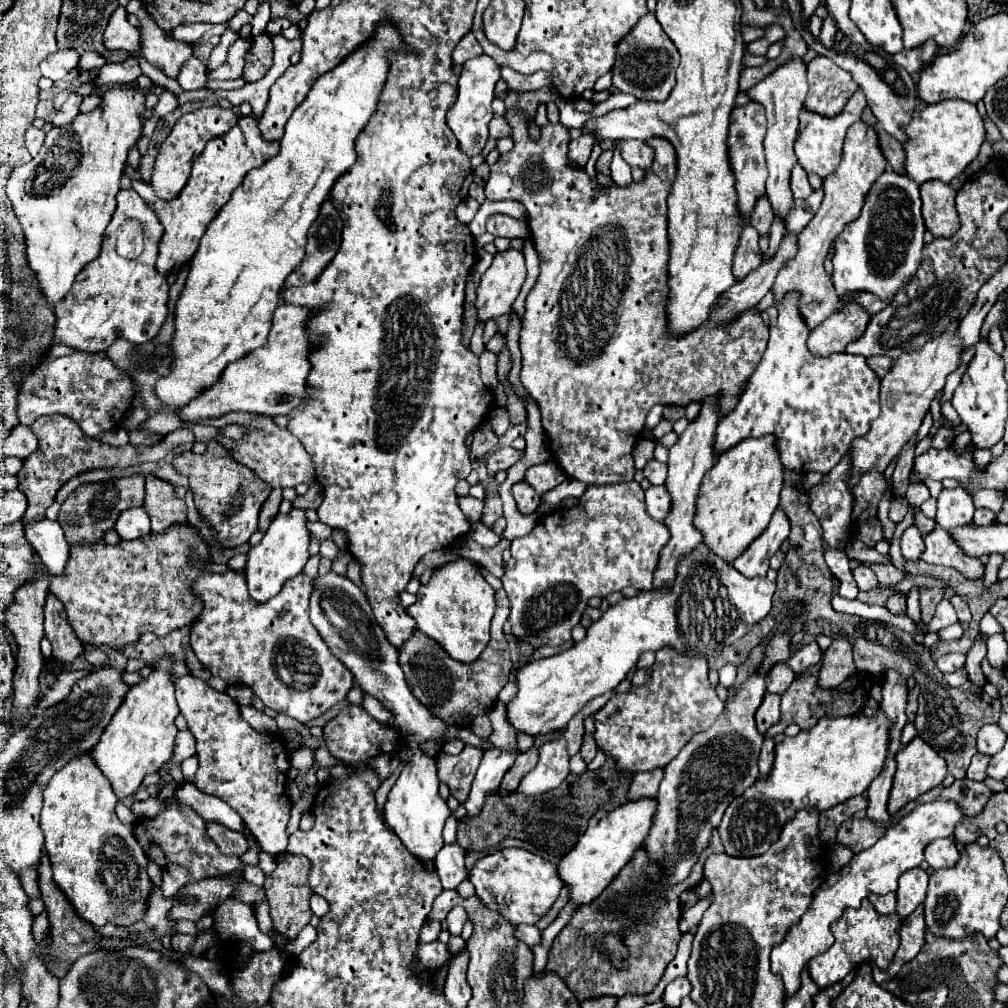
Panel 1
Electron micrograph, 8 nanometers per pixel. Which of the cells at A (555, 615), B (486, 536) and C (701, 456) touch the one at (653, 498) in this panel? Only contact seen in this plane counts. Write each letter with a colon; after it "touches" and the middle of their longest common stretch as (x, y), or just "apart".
A: touches (646, 511)
B: apart
C: touches (670, 502)

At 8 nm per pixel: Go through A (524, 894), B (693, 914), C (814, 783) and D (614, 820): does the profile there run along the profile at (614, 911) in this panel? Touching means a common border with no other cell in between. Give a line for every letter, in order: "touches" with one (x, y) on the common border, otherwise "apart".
A: apart
B: touches (678, 923)
C: touches (720, 840)
D: touches (611, 881)

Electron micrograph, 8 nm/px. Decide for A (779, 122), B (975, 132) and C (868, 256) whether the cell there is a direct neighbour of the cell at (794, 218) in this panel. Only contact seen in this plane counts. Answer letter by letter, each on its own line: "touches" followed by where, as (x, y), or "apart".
A: touches (790, 208)
B: apart
C: apart

